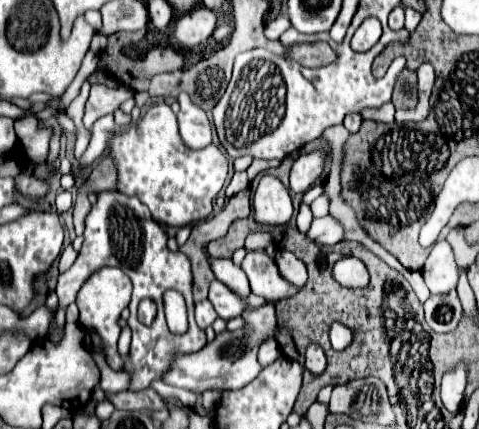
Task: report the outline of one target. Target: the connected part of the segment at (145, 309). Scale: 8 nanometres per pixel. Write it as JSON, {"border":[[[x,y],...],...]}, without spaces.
{"border":[[[144,299],[146,301],[141,301],[140,304],[139,304],[139,312],[138,312],[138,315],[141,315],[139,316],[139,319],[140,321],[147,321],[147,317],[145,315],[148,315],[148,325],[151,325],[155,316],[156,316],[156,313],[157,313],[157,307],[155,305],[155,303],[153,301],[147,301],[147,300],[150,300],[150,299]]]}

